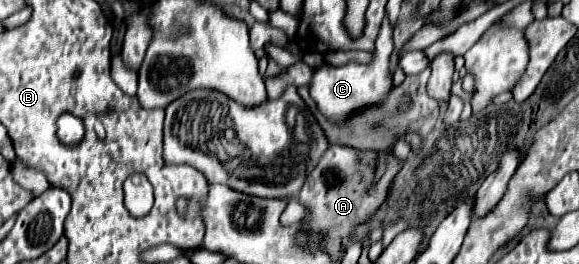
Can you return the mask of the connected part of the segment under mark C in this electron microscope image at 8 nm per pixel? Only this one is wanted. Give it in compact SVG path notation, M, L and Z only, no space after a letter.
M385 16L383 28L377 36L375 42L375 58L369 64L357 64L349 62L343 66L319 66L315 70L315 76L309 84L311 98L317 102L319 110L337 122L343 122L347 116L351 116L355 110L369 106L369 104L379 104L383 96L391 88L391 74L389 74L389 54L393 50L393 28L389 26L389 20Z

